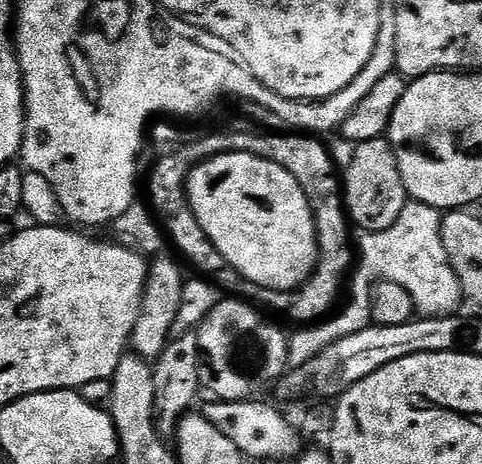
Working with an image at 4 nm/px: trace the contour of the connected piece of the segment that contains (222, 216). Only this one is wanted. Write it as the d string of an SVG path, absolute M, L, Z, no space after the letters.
M227 152L221 156L209 156L201 159L188 176L186 191L188 204L192 207L194 218L198 218L198 226L202 226L202 230L206 230L206 238L210 238L210 242L221 252L225 265L229 269L233 268L242 279L257 284L260 290L295 293L312 277L312 273L316 270L316 259L320 256L320 242L316 239L316 220L312 217L312 207L302 190L302 186L298 186L298 182L294 182L292 175L282 166L270 162L265 156L255 156L245 152Z

